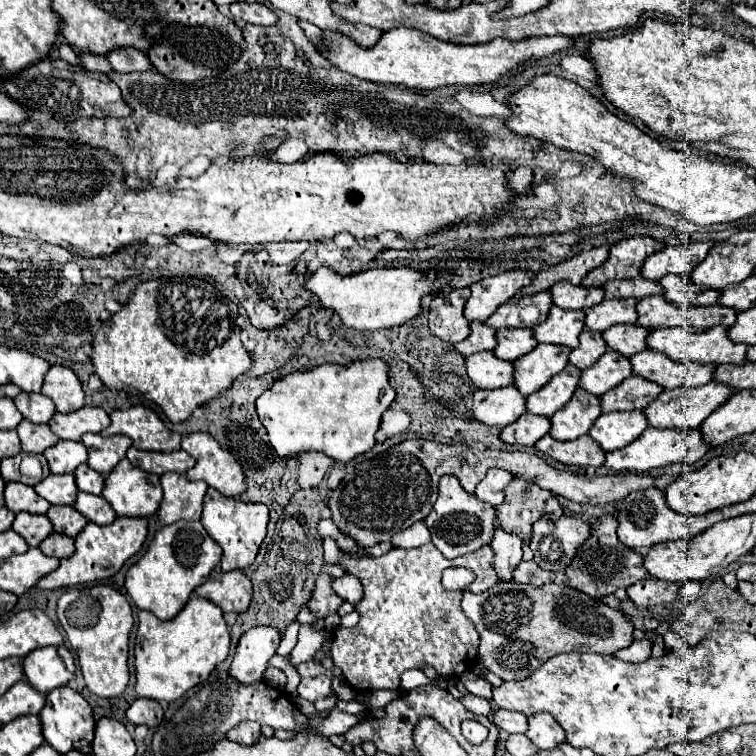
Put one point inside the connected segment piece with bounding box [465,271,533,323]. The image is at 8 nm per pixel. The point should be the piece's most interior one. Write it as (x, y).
(487, 295)

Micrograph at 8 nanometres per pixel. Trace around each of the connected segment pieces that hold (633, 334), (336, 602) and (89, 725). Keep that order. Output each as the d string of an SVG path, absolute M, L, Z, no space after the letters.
M615 325L603 331L603 339L609 349L617 351L623 357L631 357L643 349L647 349L647 339L649 331L645 327L637 325Z
M321 573L319 579L315 581L313 595L311 595L309 603L307 603L307 607L309 607L309 611L311 611L311 615L315 619L329 617L343 603L343 599L339 595L335 595L335 591L331 589L331 581L333 581L333 577L327 575L327 573Z
M59 687L47 695L47 703L39 713L41 723L43 723L43 735L45 741L59 753L69 753L71 749L91 753L91 741L93 741L93 709L89 703L71 687Z

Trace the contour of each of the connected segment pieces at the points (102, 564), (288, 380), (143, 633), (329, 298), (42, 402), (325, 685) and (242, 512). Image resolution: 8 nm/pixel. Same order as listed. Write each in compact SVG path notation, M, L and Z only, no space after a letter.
M117 517L111 525L87 523L85 529L75 539L77 551L71 557L61 559L59 569L45 575L37 583L37 587L41 587L41 589L61 589L61 587L77 587L77 585L109 579L123 567L123 563L129 557L133 557L135 553L141 551L143 543L145 543L145 537L147 537L147 519Z
M381 359L355 361L351 365L331 365L325 363L305 373L293 373L277 379L271 389L267 389L257 399L257 415L267 429L269 441L279 457L295 457L303 451L319 451L335 461L351 461L361 453L367 453L375 445L375 433L381 423L381 415L395 399L395 389L389 385L387 363Z
M193 595L183 611L171 621L161 621L149 611L139 611L135 647L137 695L153 701L177 701L185 691L207 681L217 663L227 659L229 643L231 635L223 619L223 611L199 595Z
M319 267L305 283L305 289L317 295L323 309L331 309L341 317L347 327L359 331L385 329L393 325L403 325L421 311L421 297L425 293L435 293L449 283L447 273L419 273L409 267L385 267L361 271L355 275L337 275L329 267Z
M19 393L15 397L17 409L23 413L25 419L31 423L49 423L51 417L55 415L55 405L49 397L41 393Z
M313 677L313 679L301 679L299 683L299 697L315 703L317 699L337 697L337 693L331 687L331 677Z
M207 489L205 503L203 503L203 527L209 531L209 535L221 545L223 557L221 557L221 569L233 571L233 569L245 569L249 567L259 551L259 545L263 543L267 535L267 523L269 523L269 509L259 503L245 503L239 499L223 497L215 489Z

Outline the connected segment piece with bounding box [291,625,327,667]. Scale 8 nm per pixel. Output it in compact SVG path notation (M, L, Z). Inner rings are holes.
M301 625L299 629L299 641L291 651L291 665L297 667L303 661L311 661L325 641L327 631L315 631L311 625Z

